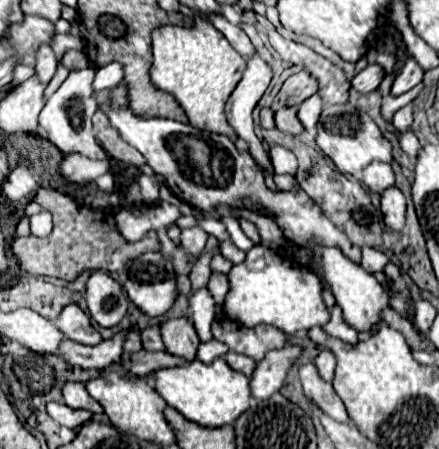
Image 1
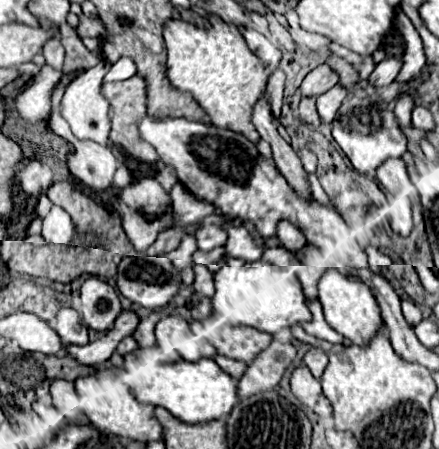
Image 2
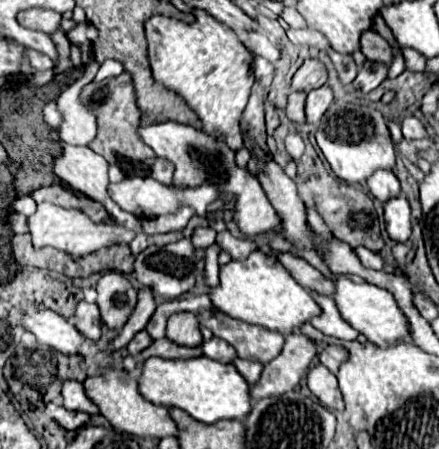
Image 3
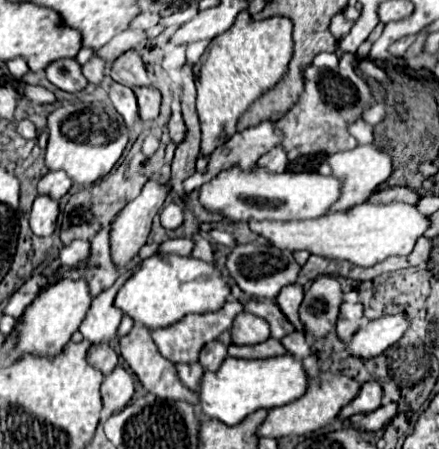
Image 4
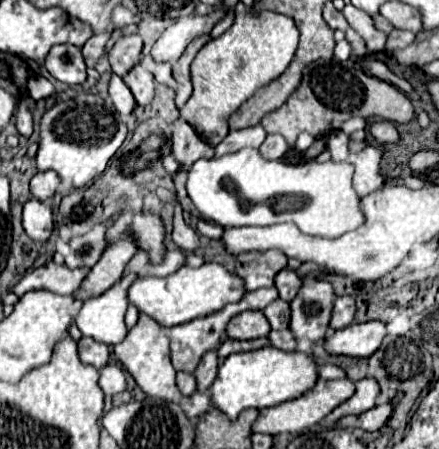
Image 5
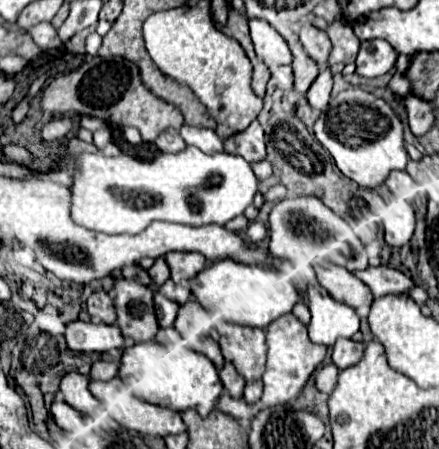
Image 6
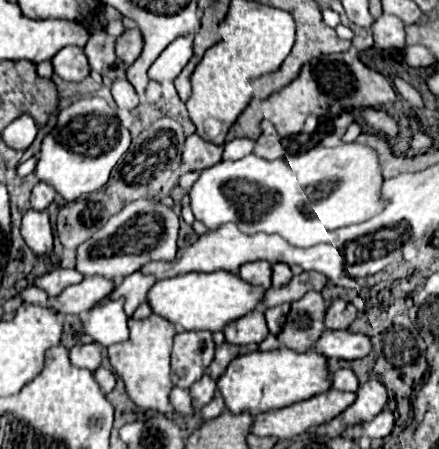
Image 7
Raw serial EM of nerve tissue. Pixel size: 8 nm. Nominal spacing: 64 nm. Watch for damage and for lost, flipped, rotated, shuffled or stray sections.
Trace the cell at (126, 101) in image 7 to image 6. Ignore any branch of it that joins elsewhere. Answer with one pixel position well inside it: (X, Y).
(317, 95)

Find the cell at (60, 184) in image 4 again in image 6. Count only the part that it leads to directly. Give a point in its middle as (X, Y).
(400, 185)

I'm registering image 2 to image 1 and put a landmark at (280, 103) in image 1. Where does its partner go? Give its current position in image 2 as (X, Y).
(299, 100)

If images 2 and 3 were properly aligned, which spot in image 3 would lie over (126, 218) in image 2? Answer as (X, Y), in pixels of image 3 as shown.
(119, 216)

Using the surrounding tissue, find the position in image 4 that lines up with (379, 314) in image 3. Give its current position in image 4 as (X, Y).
(61, 312)

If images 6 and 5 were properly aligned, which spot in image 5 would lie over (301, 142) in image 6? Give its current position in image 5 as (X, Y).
(140, 145)

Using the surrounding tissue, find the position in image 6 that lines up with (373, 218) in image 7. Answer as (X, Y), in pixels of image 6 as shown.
(65, 222)

